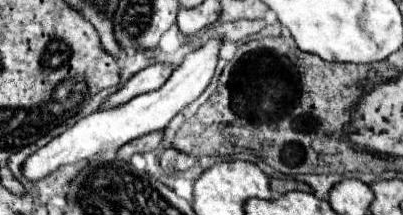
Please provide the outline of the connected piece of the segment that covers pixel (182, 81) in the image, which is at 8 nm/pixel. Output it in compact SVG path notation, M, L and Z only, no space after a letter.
M212 36L204 46L200 46L198 50L190 52L184 58L184 62L172 72L172 76L166 80L166 84L162 88L140 94L140 96L132 98L130 102L126 102L124 106L116 106L110 110L100 110L90 116L84 116L72 128L68 128L64 134L56 136L50 144L46 144L38 152L34 152L22 166L24 176L28 176L30 180L40 180L62 164L82 162L82 160L98 154L98 150L104 150L104 148L118 150L126 142L142 138L144 134L164 130L182 108L186 108L190 102L194 102L206 90L206 86L210 84L210 80L214 76L216 64L218 64L220 46L222 46L222 40L218 36Z

